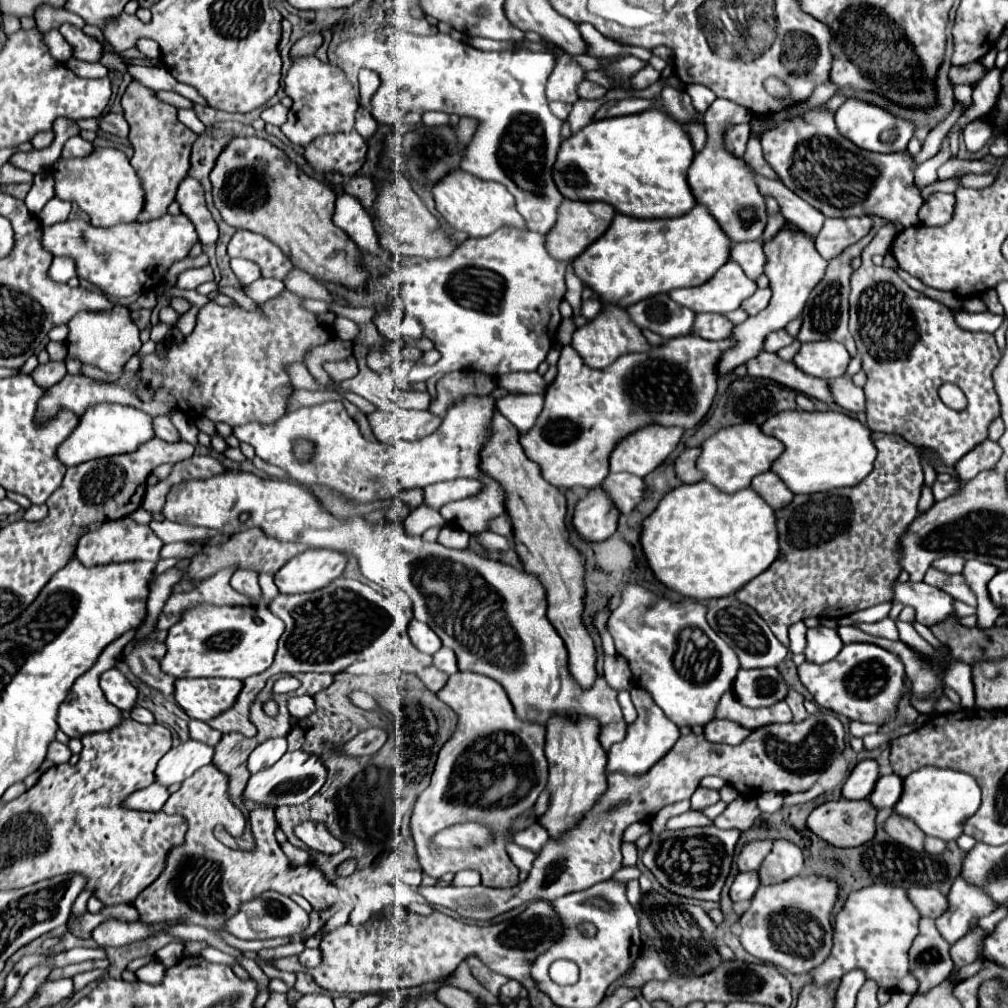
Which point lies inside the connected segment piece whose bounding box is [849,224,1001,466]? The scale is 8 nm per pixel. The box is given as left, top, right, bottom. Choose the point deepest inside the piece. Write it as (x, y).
(910, 345)

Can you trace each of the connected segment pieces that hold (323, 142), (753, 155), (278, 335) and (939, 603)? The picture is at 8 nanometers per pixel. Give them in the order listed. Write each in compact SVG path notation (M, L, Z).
M327 134L305 146L305 160L319 176L353 176L365 162L367 144L357 134Z
M749 138L749 144L747 144L747 152L745 152L745 156L743 156L743 160L747 162L747 164L751 164L759 174L763 174L763 176L767 176L767 178L775 178L775 180L779 180L777 178L777 174L771 170L771 166L767 164L767 160L763 158L763 152L761 152L761 144L759 144L759 138Z
M285 290L279 298L273 298L269 302L263 304L261 312L245 312L239 306L235 308L227 308L227 306L219 306L215 302L205 304L199 314L197 314L197 326L195 330L181 342L181 344L173 344L167 352L167 358L159 358L157 354L149 354L143 358L141 362L141 370L137 374L137 378L129 384L129 386L113 386L113 384L103 384L103 382L93 382L85 376L71 376L67 374L61 382L57 382L55 386L51 386L47 390L47 394L41 398L39 402L39 414L37 420L45 420L49 416L53 416L61 406L73 410L77 416L81 416L91 404L97 402L119 402L119 404L127 404L127 406L135 406L147 414L169 414L163 410L161 402L169 402L173 404L175 398L175 408L171 410L181 410L189 416L201 414L207 416L213 422L227 422L229 426L241 426L247 422L275 422L285 414L285 406L287 406L287 398L291 394L289 390L289 376L285 374L283 366L289 362L297 362L303 358L303 354L315 346L315 344L323 344L331 338L329 330L319 328L317 326L317 318L315 314L307 312L301 306L301 298L291 294L289 290Z
M893 582L893 602L901 602L903 606L915 608L915 618L931 626L939 620L945 620L947 616L955 614L953 610L953 598L925 582Z

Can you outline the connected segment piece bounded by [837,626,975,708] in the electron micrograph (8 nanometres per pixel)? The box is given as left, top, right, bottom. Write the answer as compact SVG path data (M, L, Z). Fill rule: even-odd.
M839 626L839 636L845 644L851 644L851 642L871 642L875 646L881 646L889 652L893 652L895 656L899 656L905 664L905 674L907 674L907 680L911 680L913 684L913 694L917 698L931 698L933 690L935 688L951 688L955 692L958 692L960 696L961 705L965 708L972 708L975 704L974 686L972 682L971 667L965 662L955 662L955 658L951 658L951 652L943 654L939 650L933 652L933 658L927 660L923 658L921 654L915 654L915 650L911 650L911 646L905 646L901 640L887 640L887 638L877 638L877 636L869 636L865 632L861 632L859 628L853 628L853 626Z

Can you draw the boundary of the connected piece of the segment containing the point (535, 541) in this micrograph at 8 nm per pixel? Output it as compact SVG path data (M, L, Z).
M499 412L491 418L491 434L479 452L479 466L485 474L497 480L505 492L505 510L513 526L515 552L527 574L539 578L547 592L547 618L563 638L569 652L569 670L573 678L583 686L591 686L597 678L595 672L595 648L593 640L583 626L583 558L567 542L567 502L565 496L551 486L535 462L531 462L519 444L519 430Z

